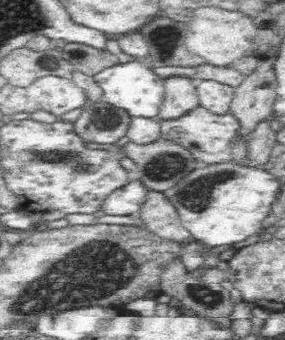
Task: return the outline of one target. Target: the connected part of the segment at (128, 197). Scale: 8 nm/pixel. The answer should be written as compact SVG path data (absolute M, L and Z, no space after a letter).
M129 181L107 196L102 210L105 215L132 216L135 212L140 212L148 191L149 189L141 181Z

